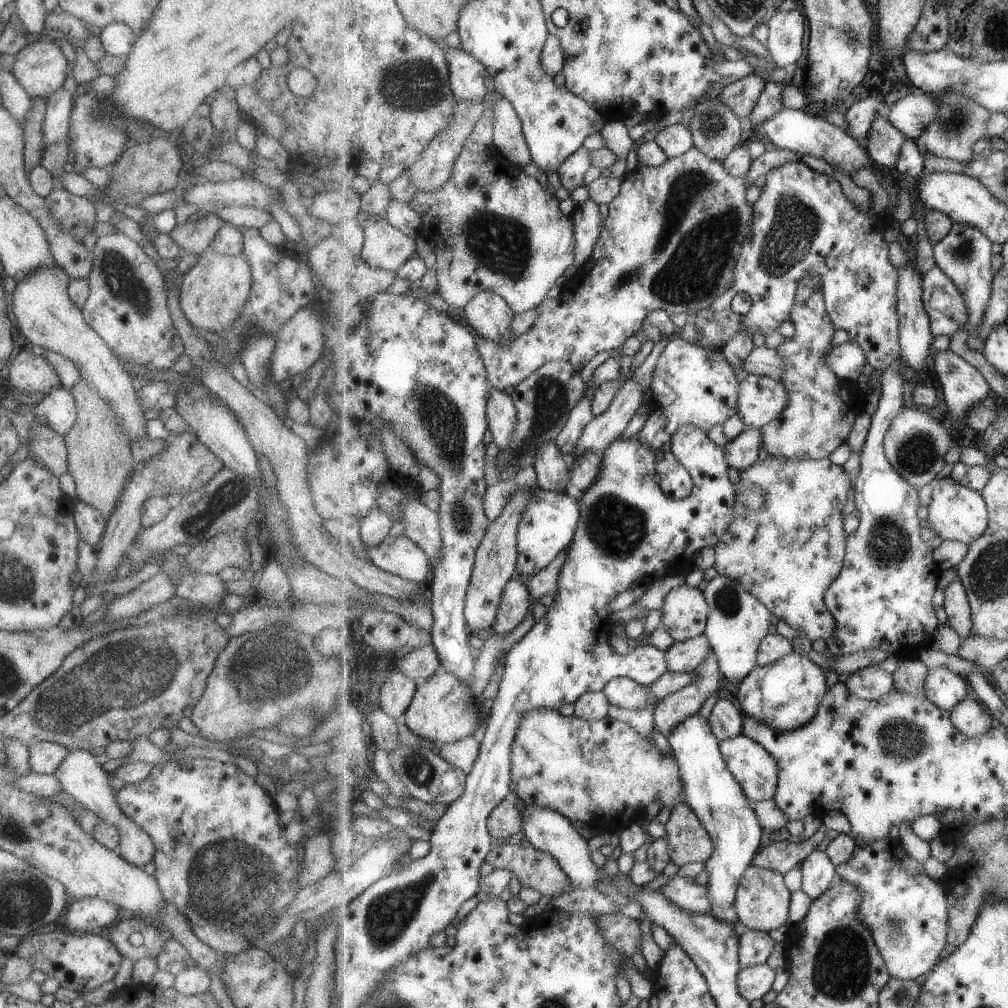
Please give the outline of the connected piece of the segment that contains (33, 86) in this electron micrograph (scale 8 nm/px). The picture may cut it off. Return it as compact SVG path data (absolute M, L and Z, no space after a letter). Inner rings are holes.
M35 40L15 55L11 74L31 98L43 98L61 88L69 66L60 45Z

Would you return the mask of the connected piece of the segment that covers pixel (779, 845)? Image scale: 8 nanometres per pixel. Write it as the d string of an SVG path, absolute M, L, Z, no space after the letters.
M822 823L812 836L800 843L789 840L775 841L760 849L752 865L787 874L813 852L817 844L827 836L827 830L827 826Z

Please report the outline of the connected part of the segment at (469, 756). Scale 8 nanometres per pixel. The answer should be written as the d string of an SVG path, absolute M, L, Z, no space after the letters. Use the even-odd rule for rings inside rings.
M481 735L469 736L455 743L447 743L440 749L440 755L448 760L455 768L461 768L467 774L473 772L473 768L482 750Z

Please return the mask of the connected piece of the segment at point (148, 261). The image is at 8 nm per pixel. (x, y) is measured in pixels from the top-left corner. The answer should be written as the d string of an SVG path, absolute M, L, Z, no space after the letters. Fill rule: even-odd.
M118 230L97 237L90 252L93 260L87 276L89 292L81 308L87 326L103 339L118 360L129 360L145 368L171 369L184 346L167 310L163 272L139 244Z

